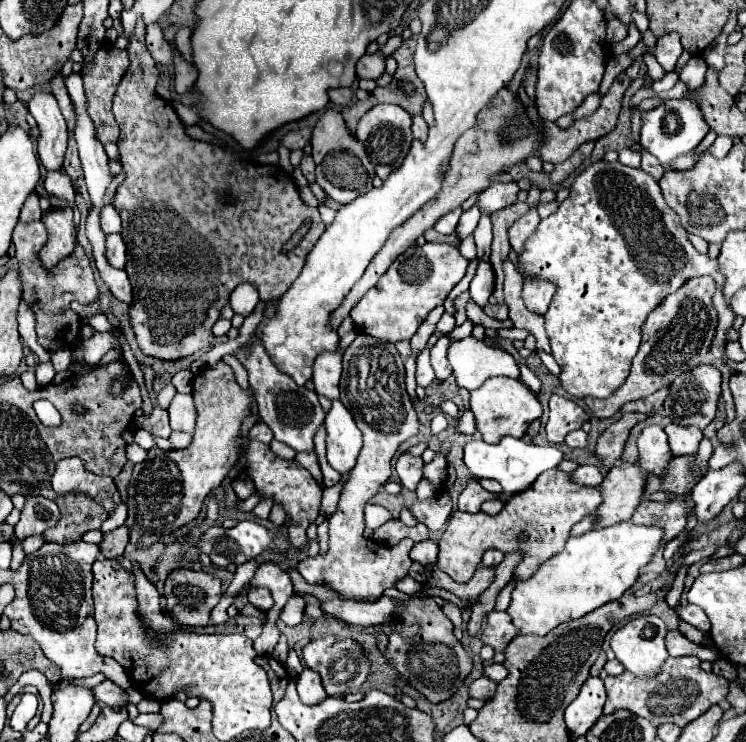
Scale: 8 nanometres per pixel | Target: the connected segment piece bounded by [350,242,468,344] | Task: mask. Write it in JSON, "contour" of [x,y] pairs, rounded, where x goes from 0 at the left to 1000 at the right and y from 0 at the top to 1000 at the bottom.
{"contour":[[[571,326],[566,332],[552,332],[552,337],[544,337],[536,348],[531,348],[515,375],[509,375],[509,380],[472,415],[469,426],[488,450],[507,458],[525,464],[550,458],[571,426],[590,412],[601,394],[622,375],[625,361],[627,350],[609,329]]]}

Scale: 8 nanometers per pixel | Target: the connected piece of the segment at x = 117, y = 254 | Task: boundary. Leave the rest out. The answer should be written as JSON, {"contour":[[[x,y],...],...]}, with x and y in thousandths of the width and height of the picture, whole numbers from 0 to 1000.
{"contour":[[[145,315],[142,318],[142,345],[153,361],[166,361],[169,358],[169,329],[161,315]]]}

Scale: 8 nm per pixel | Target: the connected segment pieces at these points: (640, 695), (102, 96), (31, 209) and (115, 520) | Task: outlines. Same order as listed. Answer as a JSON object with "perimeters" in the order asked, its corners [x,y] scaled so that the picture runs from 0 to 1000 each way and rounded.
{"perimeters":[[[[914,884],[914,887],[895,887],[890,895],[890,903],[879,914],[869,914],[863,919],[847,914],[847,908],[836,906],[831,911],[815,911],[810,916],[815,943],[810,949],[810,962],[818,962],[823,957],[839,954],[861,968],[869,968],[871,973],[890,976],[901,973],[906,978],[920,978],[936,965],[941,965],[954,949],[962,949],[976,935],[976,916],[968,911],[960,911],[954,906],[944,906],[938,900],[938,889],[930,884]]],[[[139,57],[126,81],[121,84],[113,84],[110,89],[110,108],[113,108],[113,127],[118,132],[118,154],[126,164],[126,173],[129,173],[129,183],[137,194],[145,194],[145,191],[158,191],[161,189],[161,170],[155,167],[153,162],[153,154],[150,154],[150,132],[155,127],[155,116],[161,113],[161,108],[166,105],[169,94],[174,92],[174,75],[169,67],[161,67],[155,65],[153,59],[147,57]]],[[[46,259],[46,261],[40,261],[38,272],[32,272],[32,280],[29,280],[29,286],[27,286],[27,299],[40,302],[40,299],[46,299],[46,296],[54,296],[54,291],[56,291],[56,283],[54,283],[54,278],[51,278],[51,261]]],[[[161,679],[161,682],[155,682],[155,687],[145,695],[145,701],[137,704],[134,714],[137,718],[151,716],[158,712],[158,709],[164,709],[166,701],[169,701],[169,682]]]]}

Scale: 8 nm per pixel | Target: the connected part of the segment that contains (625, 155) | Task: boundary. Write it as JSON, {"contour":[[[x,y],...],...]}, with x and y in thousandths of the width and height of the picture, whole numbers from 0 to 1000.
{"contour":[[[836,199],[828,205],[828,216],[836,221],[836,224],[847,224],[847,226],[855,226],[858,224],[858,208],[850,202],[850,199]]]}

